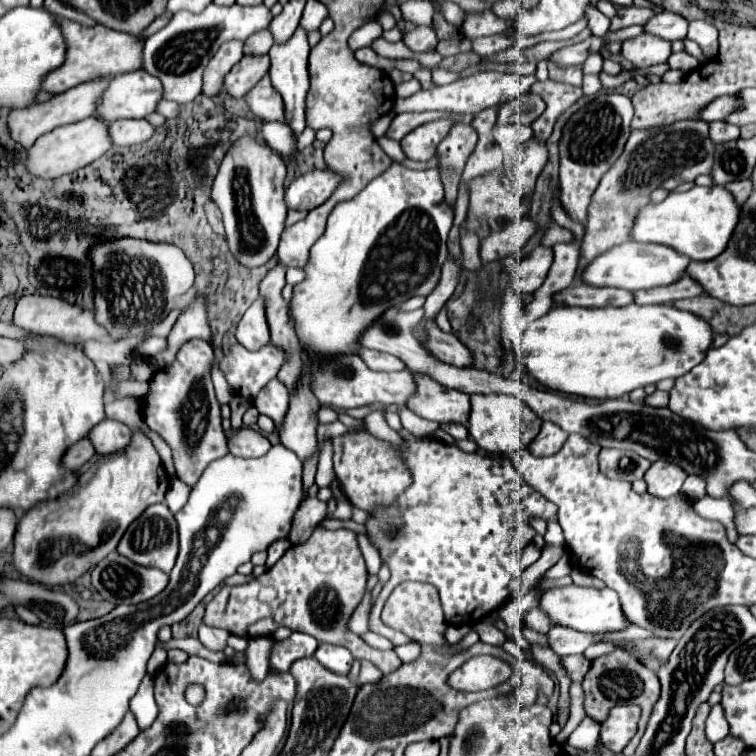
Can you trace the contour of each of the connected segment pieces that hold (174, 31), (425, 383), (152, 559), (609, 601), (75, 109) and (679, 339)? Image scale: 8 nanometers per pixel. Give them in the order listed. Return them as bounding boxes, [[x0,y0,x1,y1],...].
[[143,3,271,103],[407,373,471,425],[117,503,179,571],[539,585,631,633],[7,75,111,147],[519,305,713,399]]

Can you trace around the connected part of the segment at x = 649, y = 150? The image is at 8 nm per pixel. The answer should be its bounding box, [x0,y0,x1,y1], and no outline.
[577,121,715,281]

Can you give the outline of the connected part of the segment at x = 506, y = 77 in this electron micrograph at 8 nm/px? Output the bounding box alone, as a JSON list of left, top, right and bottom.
[393,73,535,115]

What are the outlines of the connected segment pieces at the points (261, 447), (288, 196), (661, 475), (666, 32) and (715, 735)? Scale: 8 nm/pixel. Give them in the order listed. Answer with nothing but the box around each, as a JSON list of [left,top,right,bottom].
[[229,429,269,457],[285,171,339,211],[645,459,687,499],[643,11,687,41],[707,703,729,743]]

